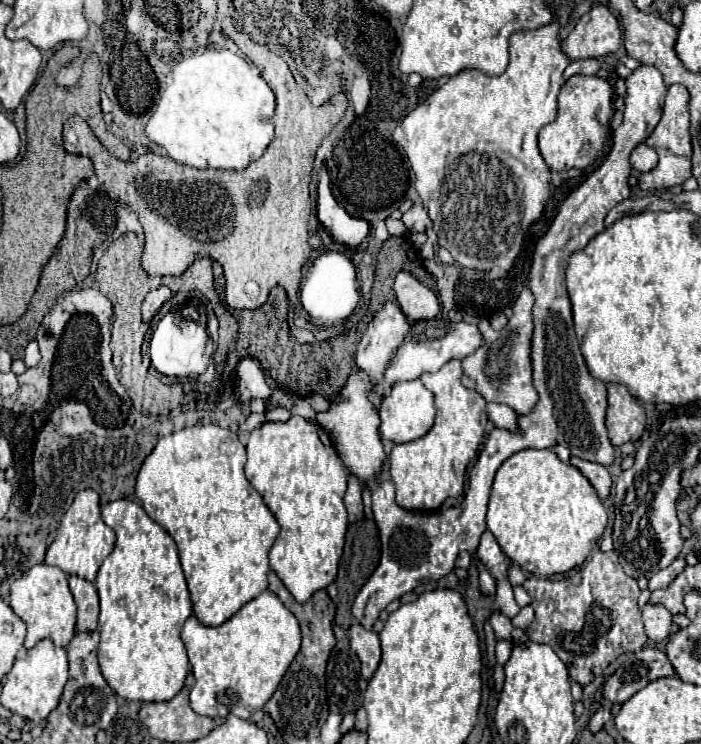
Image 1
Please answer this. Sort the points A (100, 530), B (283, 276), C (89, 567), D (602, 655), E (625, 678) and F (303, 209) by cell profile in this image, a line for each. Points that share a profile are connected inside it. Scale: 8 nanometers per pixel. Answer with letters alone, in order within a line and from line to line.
A C
B F
D
E

